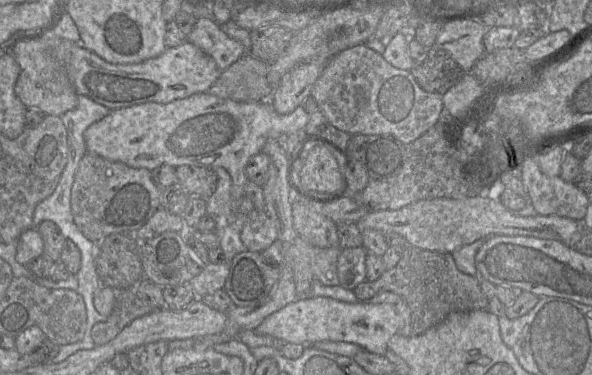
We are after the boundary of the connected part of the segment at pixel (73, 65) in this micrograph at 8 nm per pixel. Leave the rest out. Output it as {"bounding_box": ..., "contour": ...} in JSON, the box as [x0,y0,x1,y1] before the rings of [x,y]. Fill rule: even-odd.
{"bounding_box":[56,39,222,110],"contour":[[[67,39],[56,42],[56,56],[65,66],[78,95],[89,97],[111,110],[147,102],[168,103],[207,92],[222,73],[211,56],[188,41],[166,48],[159,56],[140,63],[113,64],[82,44]]]}

